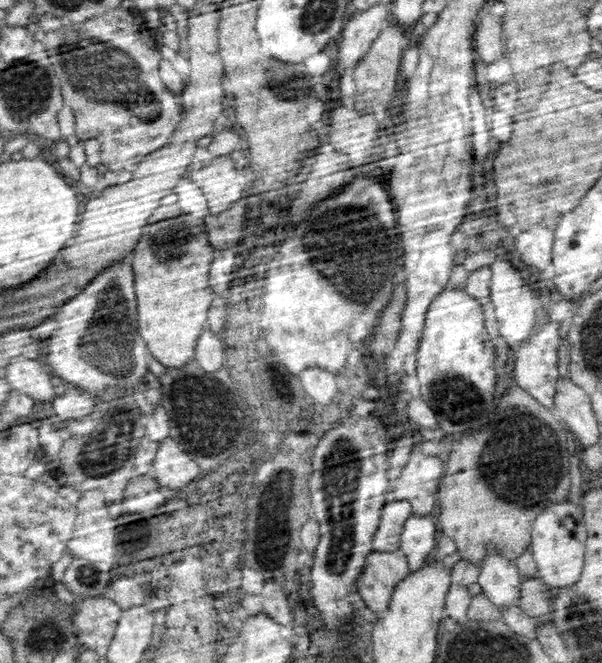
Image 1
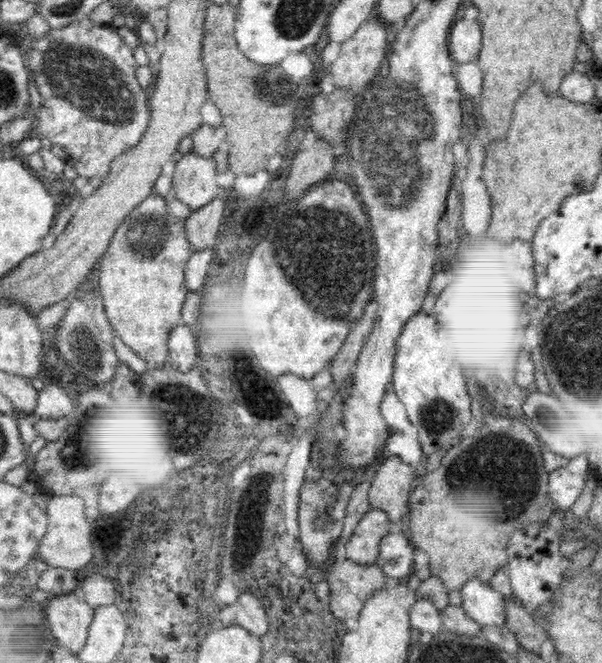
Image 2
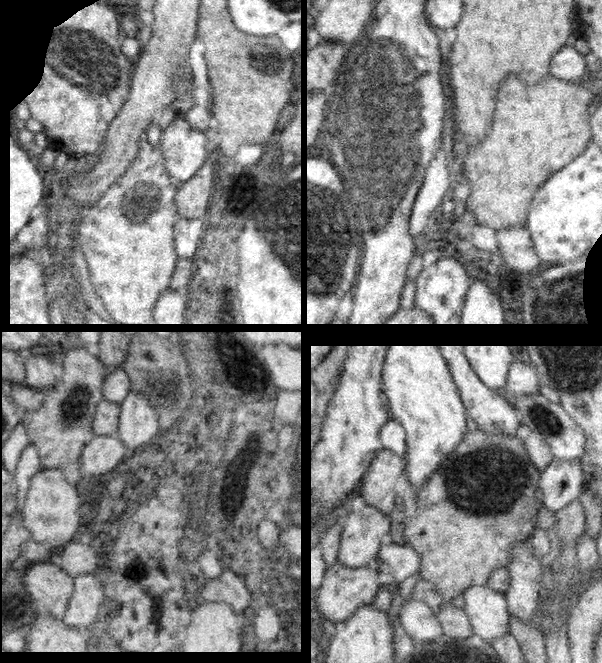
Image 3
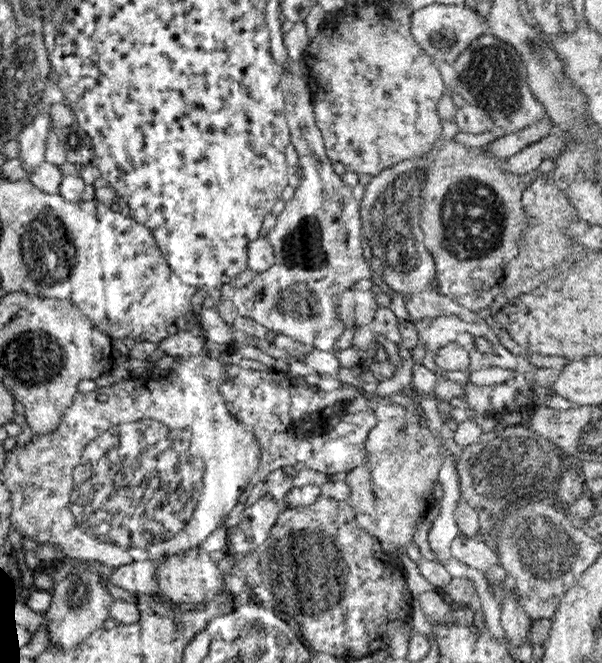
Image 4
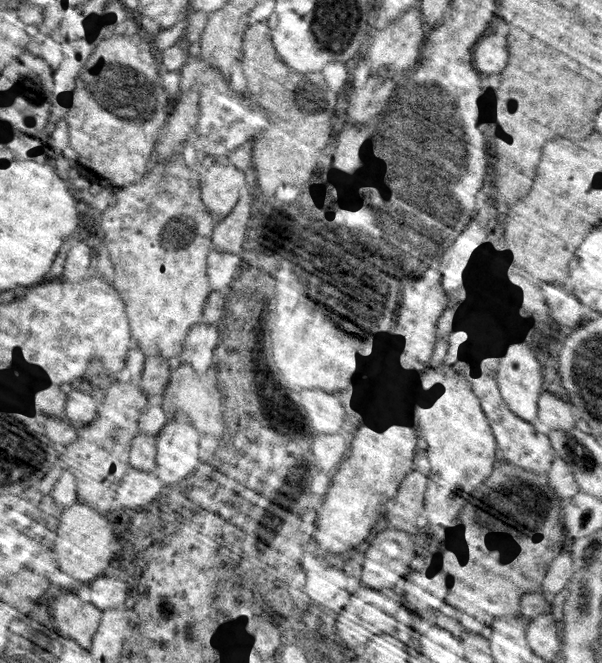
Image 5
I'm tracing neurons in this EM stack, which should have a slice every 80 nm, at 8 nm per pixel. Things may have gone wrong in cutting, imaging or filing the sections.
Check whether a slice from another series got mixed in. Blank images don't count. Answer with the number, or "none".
4

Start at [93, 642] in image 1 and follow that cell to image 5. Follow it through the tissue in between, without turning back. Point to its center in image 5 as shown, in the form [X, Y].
[78, 620]

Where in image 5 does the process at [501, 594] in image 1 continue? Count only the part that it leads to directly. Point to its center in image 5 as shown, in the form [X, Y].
[509, 645]

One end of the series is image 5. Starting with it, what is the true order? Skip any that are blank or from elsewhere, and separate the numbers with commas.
5, 3, 2, 1

